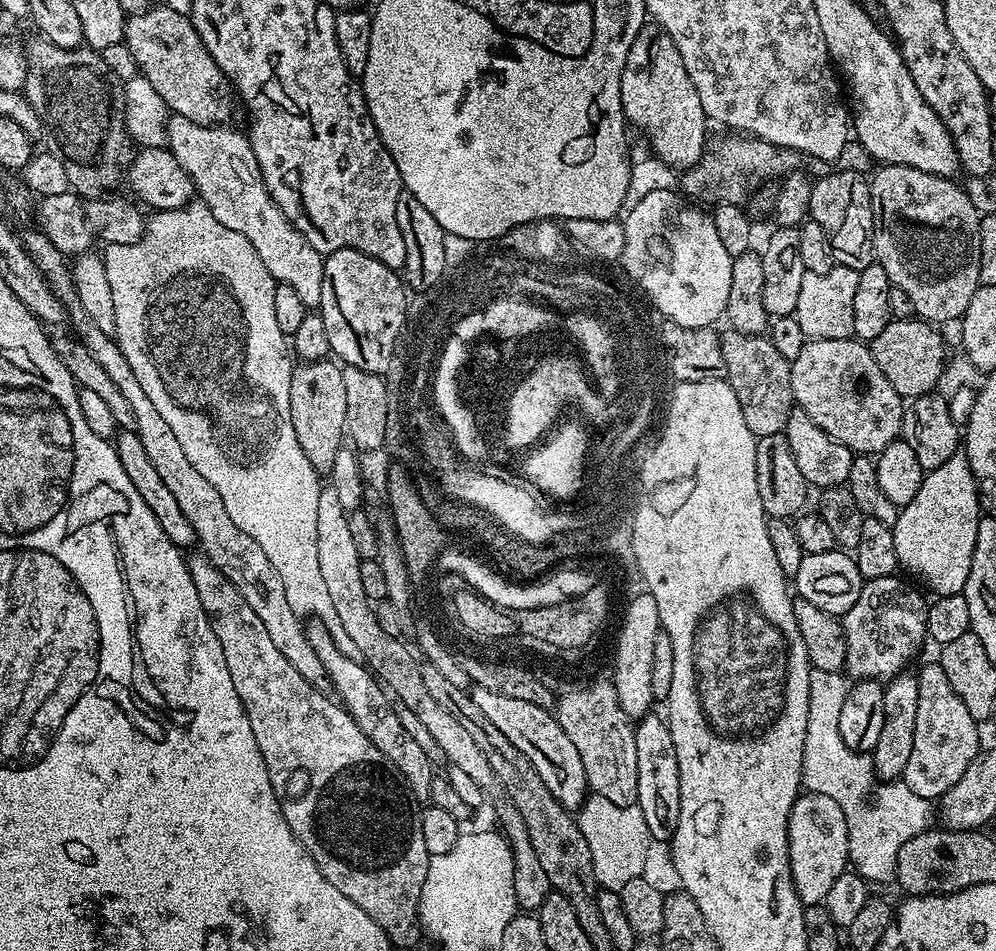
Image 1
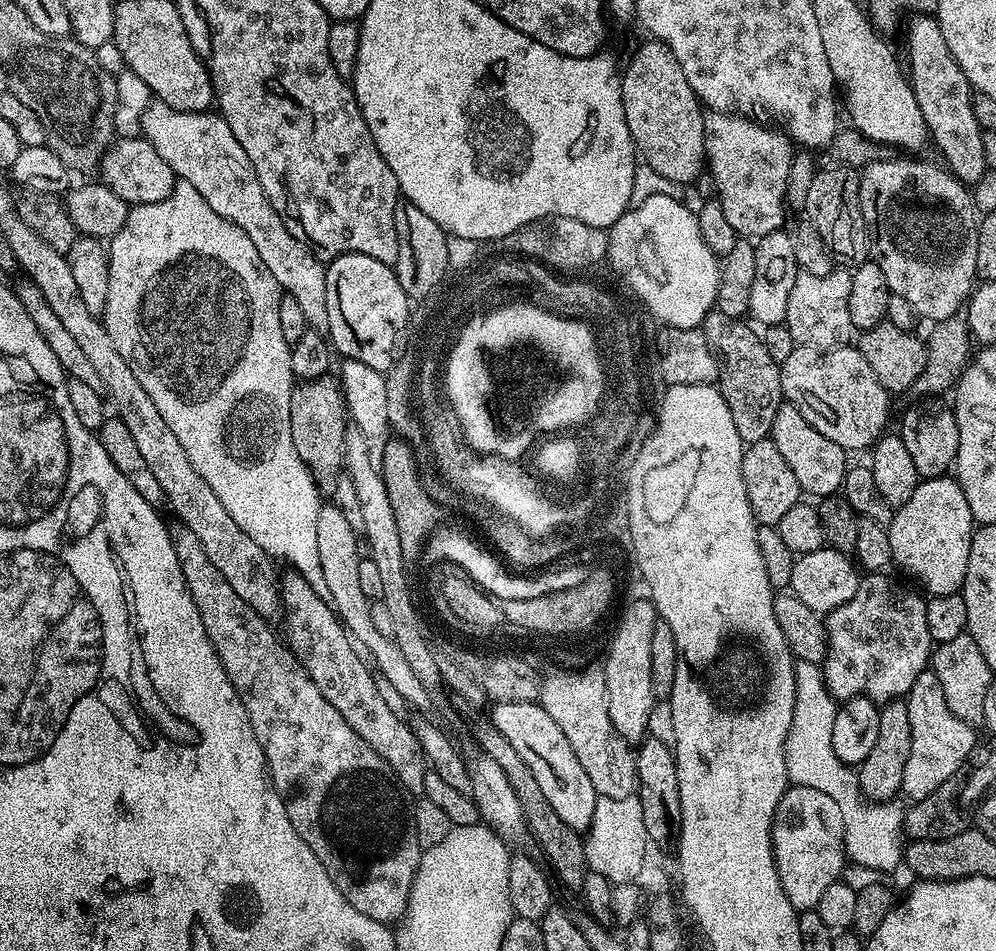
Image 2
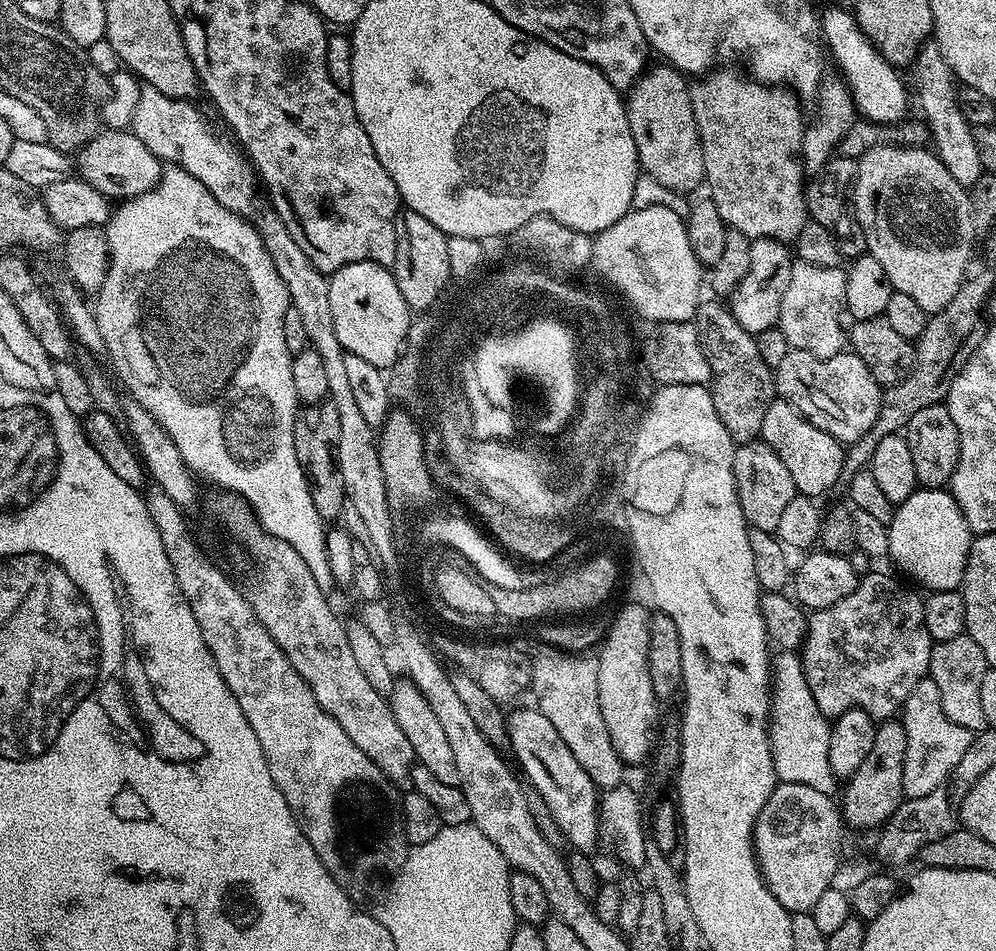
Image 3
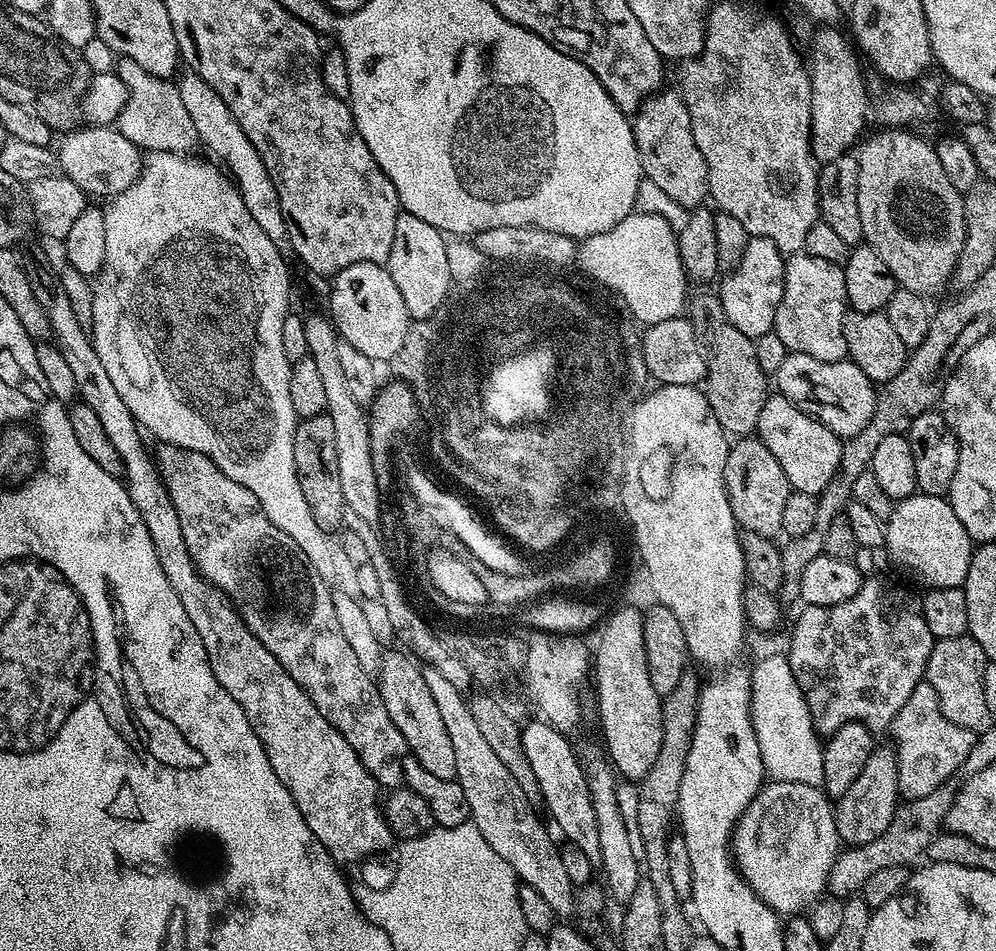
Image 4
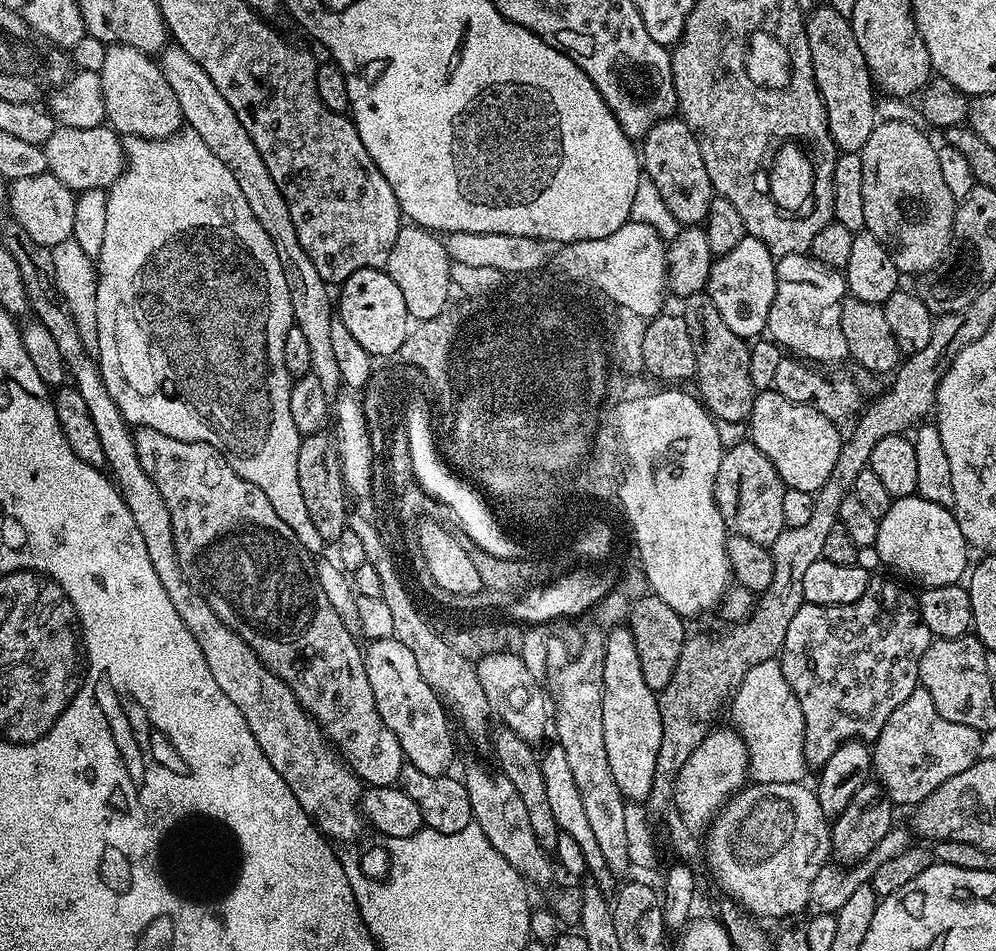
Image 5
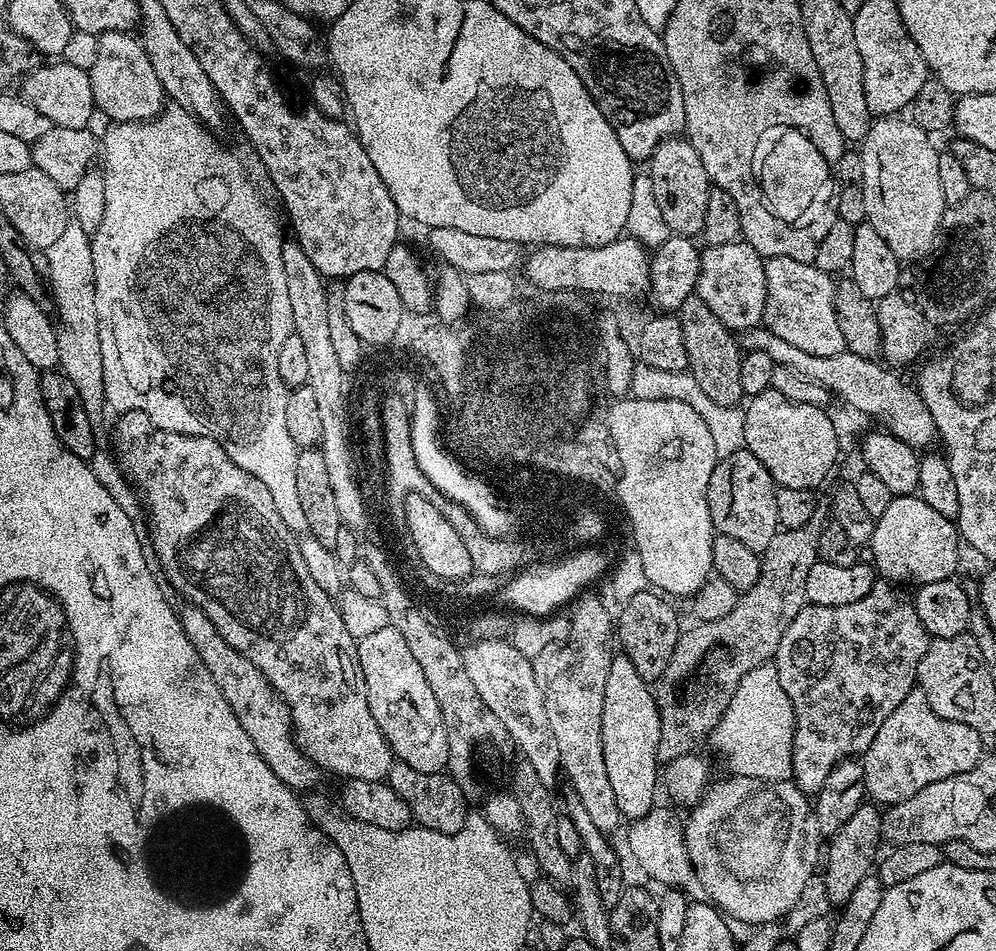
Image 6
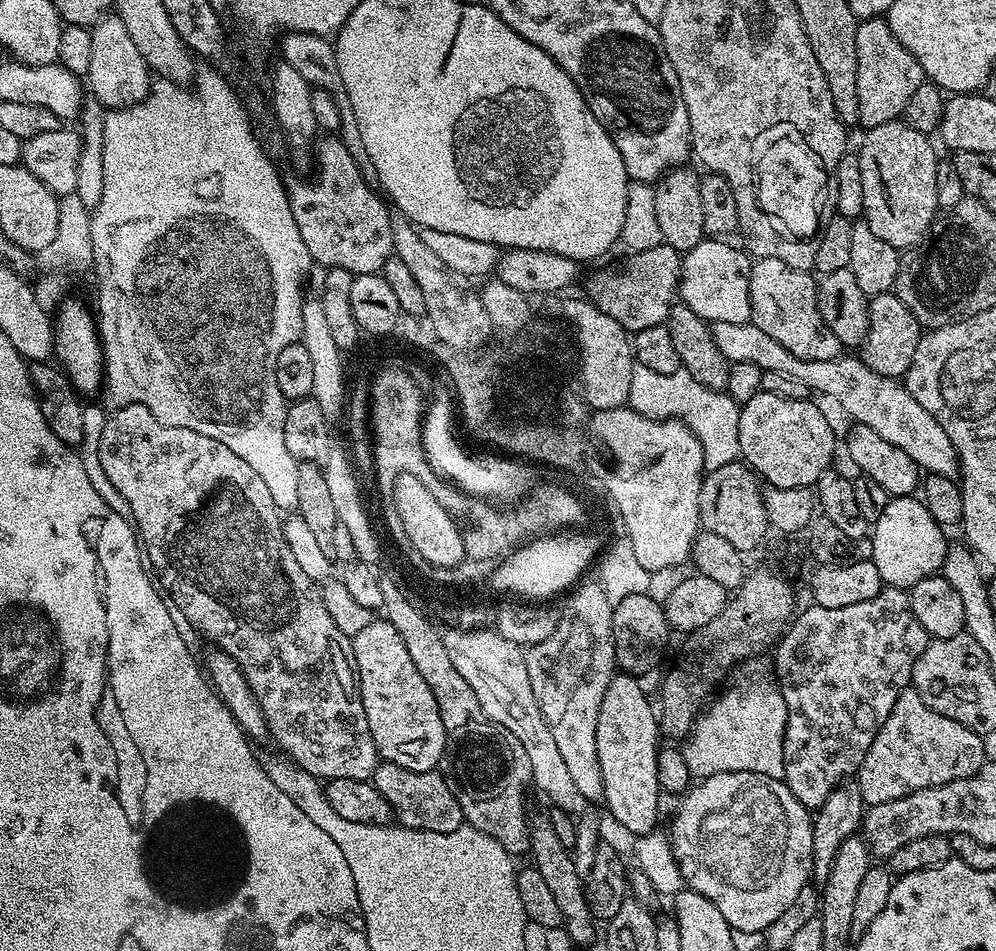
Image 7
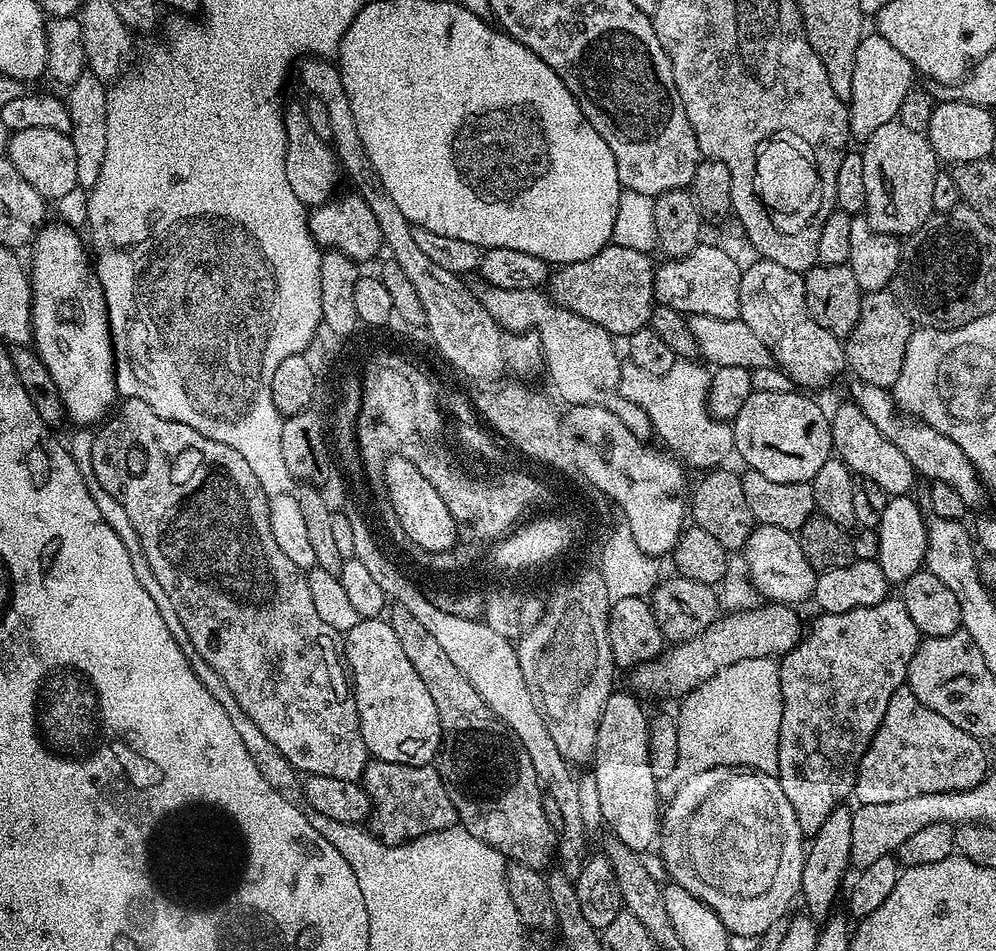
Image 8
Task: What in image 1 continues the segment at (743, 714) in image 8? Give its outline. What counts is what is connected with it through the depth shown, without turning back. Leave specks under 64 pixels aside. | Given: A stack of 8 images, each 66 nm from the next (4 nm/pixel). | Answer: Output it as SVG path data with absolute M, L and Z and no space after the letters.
M813 668L810 674L810 714L802 754L802 784L807 791L826 794L826 798L834 798L842 806L848 827L848 859L854 871L869 885L891 885L896 879L898 850L919 832L929 831L928 823L934 820L934 804L914 794L902 778L881 783L871 800L872 787L878 784L871 755L850 750L838 730L842 702L846 702L849 687L849 681L840 672Z

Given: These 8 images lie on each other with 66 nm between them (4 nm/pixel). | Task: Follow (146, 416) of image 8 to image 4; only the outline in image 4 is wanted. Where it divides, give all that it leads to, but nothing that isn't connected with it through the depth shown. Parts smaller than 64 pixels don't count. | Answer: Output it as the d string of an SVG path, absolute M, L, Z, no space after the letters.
M161 443L159 447L154 452L156 467L160 469L160 477L174 502L174 510L178 510L182 538L196 569L228 597L254 638L258 638L258 642L262 642L262 646L266 646L266 650L282 662L286 674L290 674L290 678L306 690L310 702L318 706L318 714L322 714L322 718L326 718L326 722L330 722L330 726L334 726L334 730L338 730L338 734L354 746L354 754L358 754L362 766L366 766L381 789L401 787L404 784L402 762L409 755L408 747L398 726L394 726L390 714L386 714L386 702L382 702L377 681L372 674L364 671L357 655L346 642L334 612L333 589L316 573L317 565L297 546L294 538L290 538L290 534L278 530L278 526L266 518L258 498L254 498L242 482L226 478L226 474L222 474L222 470L218 470L206 454L173 444Z

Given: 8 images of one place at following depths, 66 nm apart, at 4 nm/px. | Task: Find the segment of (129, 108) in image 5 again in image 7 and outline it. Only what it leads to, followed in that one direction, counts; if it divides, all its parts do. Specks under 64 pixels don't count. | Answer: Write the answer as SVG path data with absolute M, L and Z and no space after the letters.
M104 16L91 25L90 31L90 70L86 73L86 84L90 92L92 87L91 95L108 110L129 108L131 104L145 100L154 83L154 76L142 54L138 54L138 46L134 46L134 38L130 38L119 16Z

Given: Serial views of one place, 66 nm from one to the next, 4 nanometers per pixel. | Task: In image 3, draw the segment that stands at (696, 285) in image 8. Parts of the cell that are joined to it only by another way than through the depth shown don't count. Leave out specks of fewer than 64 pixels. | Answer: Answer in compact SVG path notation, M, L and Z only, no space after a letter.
M774 238L752 240L750 270L746 270L746 278L742 278L742 282L730 297L734 318L748 332L755 334L779 325L782 296L786 294L786 286L790 286L790 270L793 263L793 249L785 241Z

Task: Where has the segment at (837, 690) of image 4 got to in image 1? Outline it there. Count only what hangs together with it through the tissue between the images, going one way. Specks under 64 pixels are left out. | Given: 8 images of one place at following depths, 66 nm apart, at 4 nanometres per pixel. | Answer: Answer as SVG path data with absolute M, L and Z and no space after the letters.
M893 574L886 578L865 580L858 602L854 602L842 618L846 638L843 671L849 677L881 682L893 680L909 667L908 663L926 644L928 604L924 600L925 593L919 587L911 588L907 579L899 580L898 577Z

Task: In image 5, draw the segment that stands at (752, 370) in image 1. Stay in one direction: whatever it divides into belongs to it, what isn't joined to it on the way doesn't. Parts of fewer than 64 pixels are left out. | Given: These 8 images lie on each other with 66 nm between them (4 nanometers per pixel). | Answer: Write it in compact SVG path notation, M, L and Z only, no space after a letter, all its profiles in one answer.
M707 291L683 297L682 304L686 330L690 330L690 338L696 347L694 385L700 403L717 421L744 424L752 412L757 393L754 382L750 382L749 341L743 340L734 334L734 330L730 330L730 326L726 326L722 314L718 314L718 306L714 306Z

